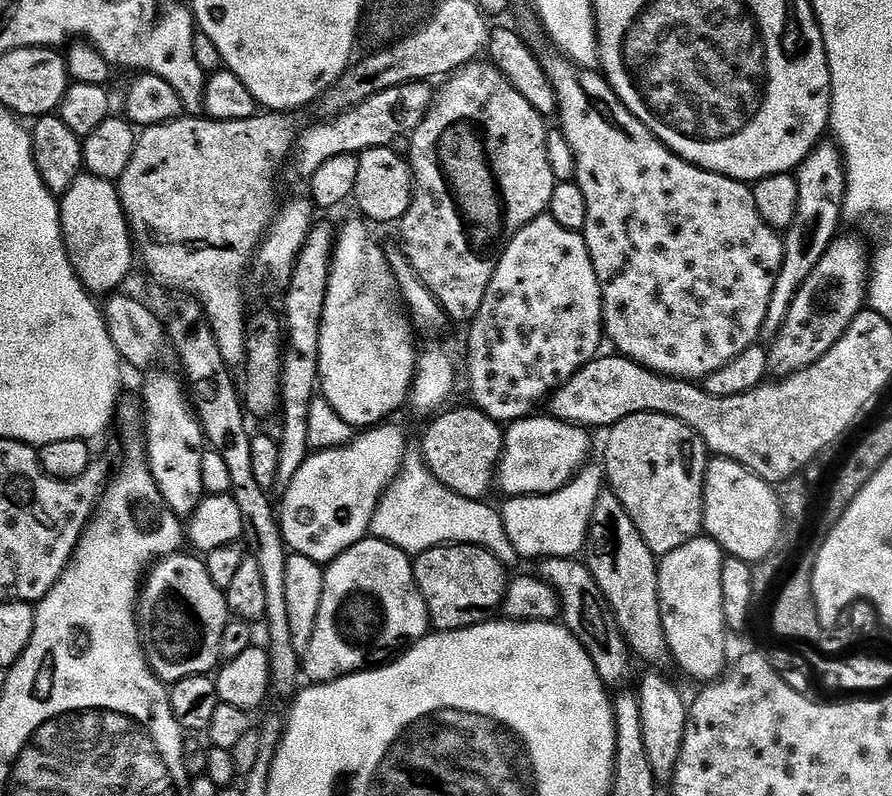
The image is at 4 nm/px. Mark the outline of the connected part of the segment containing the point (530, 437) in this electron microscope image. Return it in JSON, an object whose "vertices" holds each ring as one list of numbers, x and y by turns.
{"vertices":[[551,414,543,415,525,416,507,425,504,455,498,465,498,488,500,484,505,497,549,496,551,492,566,487,589,459,589,433,583,427,557,420]]}

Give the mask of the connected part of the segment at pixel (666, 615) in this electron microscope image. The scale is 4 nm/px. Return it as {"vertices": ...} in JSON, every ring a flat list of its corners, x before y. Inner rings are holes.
{"vertices":[[701,534,658,560,658,598,671,659,674,664,676,660,686,675,704,680,700,682,719,681,725,671,726,629,722,610,722,566,725,559,724,549,715,540]]}

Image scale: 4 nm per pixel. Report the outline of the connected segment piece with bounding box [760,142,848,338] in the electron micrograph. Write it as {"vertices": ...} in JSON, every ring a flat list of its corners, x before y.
{"vertices":[[821,142,813,148,795,169,796,185,798,186,798,206,794,214,794,222,786,229,784,241,784,257,780,273,774,282,774,294,770,294,770,306,766,314,766,322,760,331,761,337,772,338,780,331,786,314,802,282,814,270,832,241,837,239,840,228,840,215,846,212,844,197,848,195,848,178,844,167,841,149,835,143]]}

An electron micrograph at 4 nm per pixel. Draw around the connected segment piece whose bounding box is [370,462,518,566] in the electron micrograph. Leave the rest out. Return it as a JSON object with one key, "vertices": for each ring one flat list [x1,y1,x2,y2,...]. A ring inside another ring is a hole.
{"vertices":[[423,463,403,465,402,471,384,489,372,516,371,535,409,554,419,554,441,544,473,544,485,548,506,566,518,560,514,542,504,529,504,518,483,499,471,500,450,490]]}

